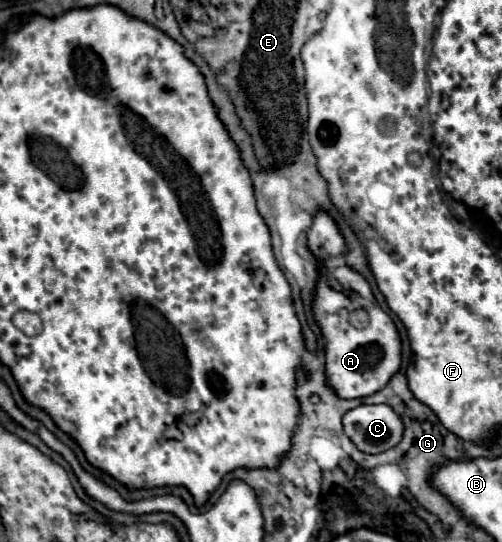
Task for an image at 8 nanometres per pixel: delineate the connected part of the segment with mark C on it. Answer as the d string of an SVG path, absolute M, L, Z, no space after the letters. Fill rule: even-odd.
M359 405L343 415L343 431L363 453L381 453L399 443L403 423L387 405Z

